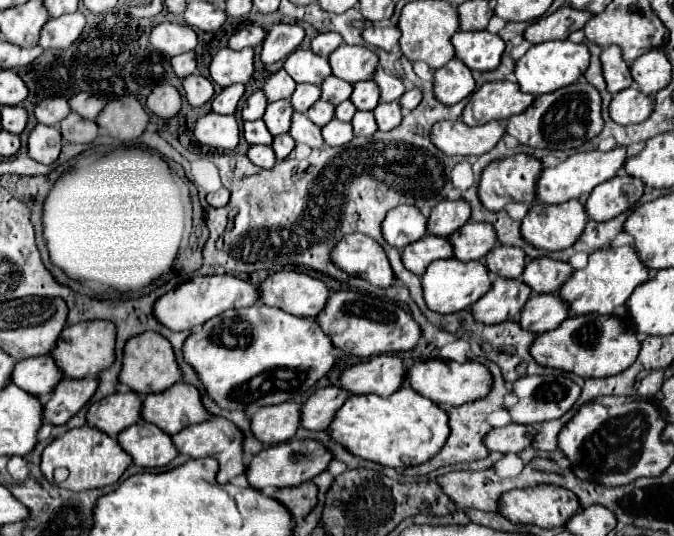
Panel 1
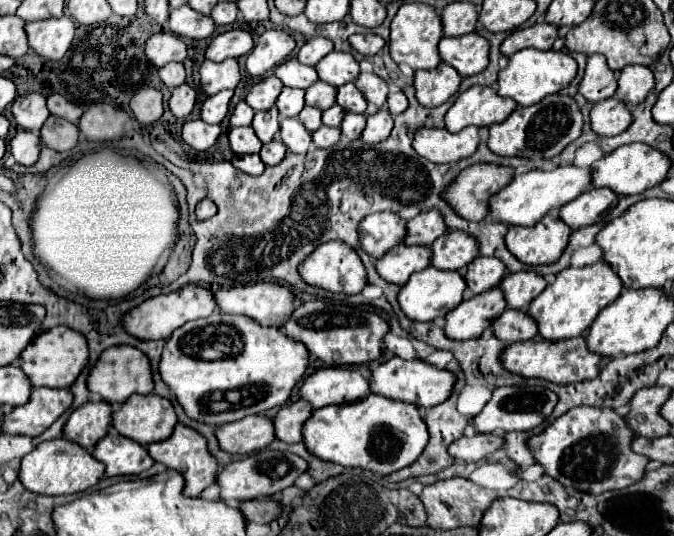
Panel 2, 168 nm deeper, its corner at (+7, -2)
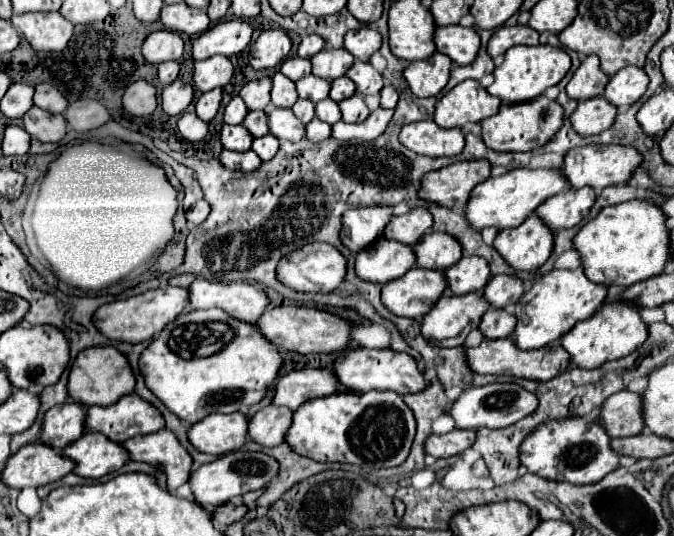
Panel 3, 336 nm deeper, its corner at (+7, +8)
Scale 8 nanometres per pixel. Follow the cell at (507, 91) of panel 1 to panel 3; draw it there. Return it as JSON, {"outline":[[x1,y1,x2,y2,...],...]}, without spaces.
{"outline":[[465,80,437,102,435,122,441,128,461,128,467,122,481,122,497,114,499,106,501,100,489,94,477,80]]}

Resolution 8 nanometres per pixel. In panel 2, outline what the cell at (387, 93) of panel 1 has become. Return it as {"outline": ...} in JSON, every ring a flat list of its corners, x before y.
{"outline":[[359,74,355,86,361,90,367,102,383,106,387,100,387,84,377,74]]}

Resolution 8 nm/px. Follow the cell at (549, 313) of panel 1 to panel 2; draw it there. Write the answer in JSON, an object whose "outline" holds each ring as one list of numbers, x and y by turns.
{"outline":[[505,310,495,322,493,322,493,334,505,344,513,342,525,342,529,338,537,336,537,324,521,312,521,310]]}

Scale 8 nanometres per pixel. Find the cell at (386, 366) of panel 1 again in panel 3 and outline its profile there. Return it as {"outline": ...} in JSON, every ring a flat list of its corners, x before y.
{"outline":[[303,368,283,376,275,388,273,404,297,410,301,404,329,396,339,388,339,380,331,370]]}

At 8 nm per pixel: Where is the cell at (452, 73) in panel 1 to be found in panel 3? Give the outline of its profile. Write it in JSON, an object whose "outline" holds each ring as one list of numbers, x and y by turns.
{"outline":[[435,52,427,60,411,62,403,72,411,92,421,98,437,96,447,86,449,74,451,74,451,60,439,52]]}

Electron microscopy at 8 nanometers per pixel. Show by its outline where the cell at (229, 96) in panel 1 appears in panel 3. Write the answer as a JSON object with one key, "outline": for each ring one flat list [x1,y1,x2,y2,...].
{"outline":[[215,88,215,90,209,90,205,92,199,100,197,100,197,106,195,106,195,112,201,120,209,122,215,118,219,106,221,106,221,98,223,98,223,90,221,88]]}

